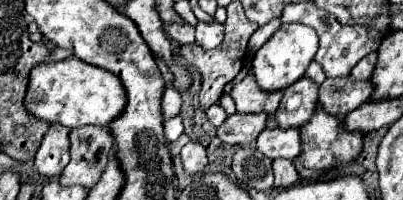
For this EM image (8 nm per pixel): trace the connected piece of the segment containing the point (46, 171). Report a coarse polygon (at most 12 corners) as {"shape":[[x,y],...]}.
{"shape":[[50,124],[34,172],[60,174],[70,160],[70,130]]}

